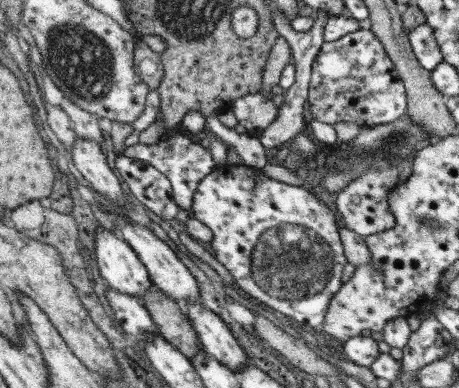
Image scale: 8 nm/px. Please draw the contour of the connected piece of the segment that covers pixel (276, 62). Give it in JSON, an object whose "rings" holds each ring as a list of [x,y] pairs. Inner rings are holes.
{"rings":[[[280,36],[269,53],[269,58],[263,71],[264,83],[262,83],[259,93],[270,98],[274,94],[282,95],[284,93],[285,89],[280,87],[278,82],[280,82],[284,67],[290,64],[290,59],[292,59],[291,48],[286,39]]]}

